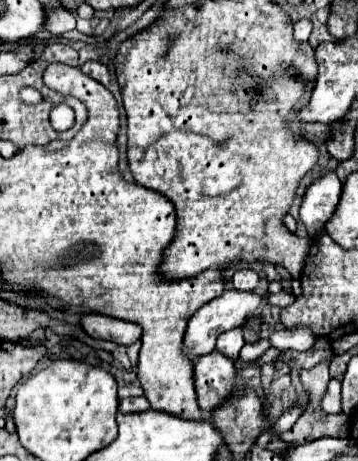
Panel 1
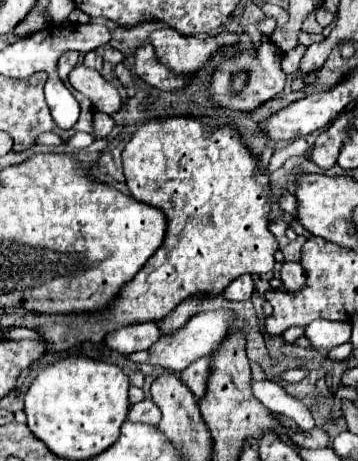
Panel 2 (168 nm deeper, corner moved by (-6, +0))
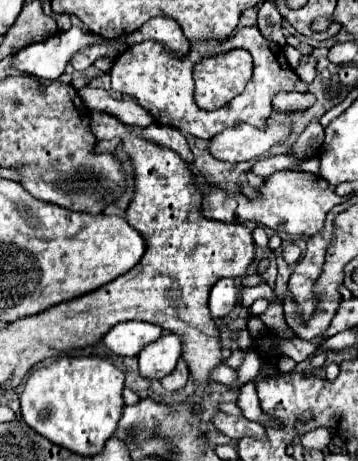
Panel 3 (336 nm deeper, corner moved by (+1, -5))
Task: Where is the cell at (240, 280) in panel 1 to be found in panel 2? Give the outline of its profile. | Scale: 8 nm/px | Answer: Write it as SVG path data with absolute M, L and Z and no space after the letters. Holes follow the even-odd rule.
M240 275L236 277L226 289L224 289L224 297L230 301L244 301L250 299L254 293L254 279L252 275Z

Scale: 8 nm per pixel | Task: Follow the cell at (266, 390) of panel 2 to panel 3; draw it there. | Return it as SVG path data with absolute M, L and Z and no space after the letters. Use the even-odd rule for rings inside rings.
M219 364L213 372L211 372L211 376L209 376L211 380L215 380L215 382L219 382L219 384L225 384L225 386L229 386L231 382L235 382L235 378L237 378L237 372L235 370L231 370L229 366L225 366L225 364Z

